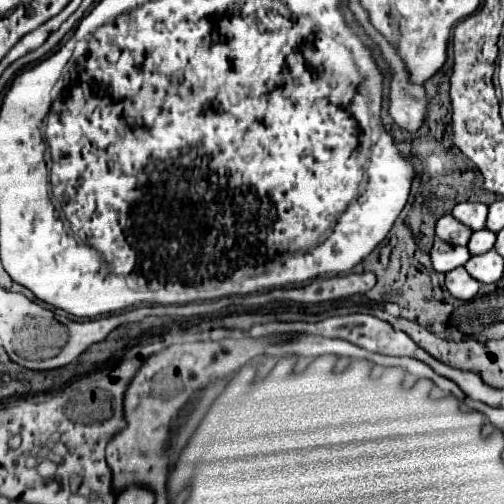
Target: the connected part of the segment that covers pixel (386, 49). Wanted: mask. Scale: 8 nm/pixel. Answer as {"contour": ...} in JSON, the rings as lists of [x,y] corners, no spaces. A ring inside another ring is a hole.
{"contour":[[[369,28],[365,32],[377,42],[385,60],[389,62],[389,70],[393,74],[391,80],[391,96],[389,96],[389,114],[391,118],[405,130],[417,132],[427,118],[427,94],[423,84],[415,84],[409,80],[409,72],[393,48],[377,30],[371,34]]]}

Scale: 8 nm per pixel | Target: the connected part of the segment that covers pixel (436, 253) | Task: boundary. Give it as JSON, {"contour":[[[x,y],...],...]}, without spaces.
{"contour":[[[435,240],[431,248],[431,262],[437,272],[451,272],[457,266],[463,266],[471,258],[467,246],[453,246],[443,240]]]}

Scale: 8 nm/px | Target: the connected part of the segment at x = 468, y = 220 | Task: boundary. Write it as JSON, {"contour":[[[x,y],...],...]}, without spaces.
{"contour":[[[463,202],[463,204],[457,204],[451,214],[455,218],[459,218],[461,222],[465,222],[465,226],[469,226],[473,230],[481,230],[481,228],[485,228],[487,206],[481,202]]]}

